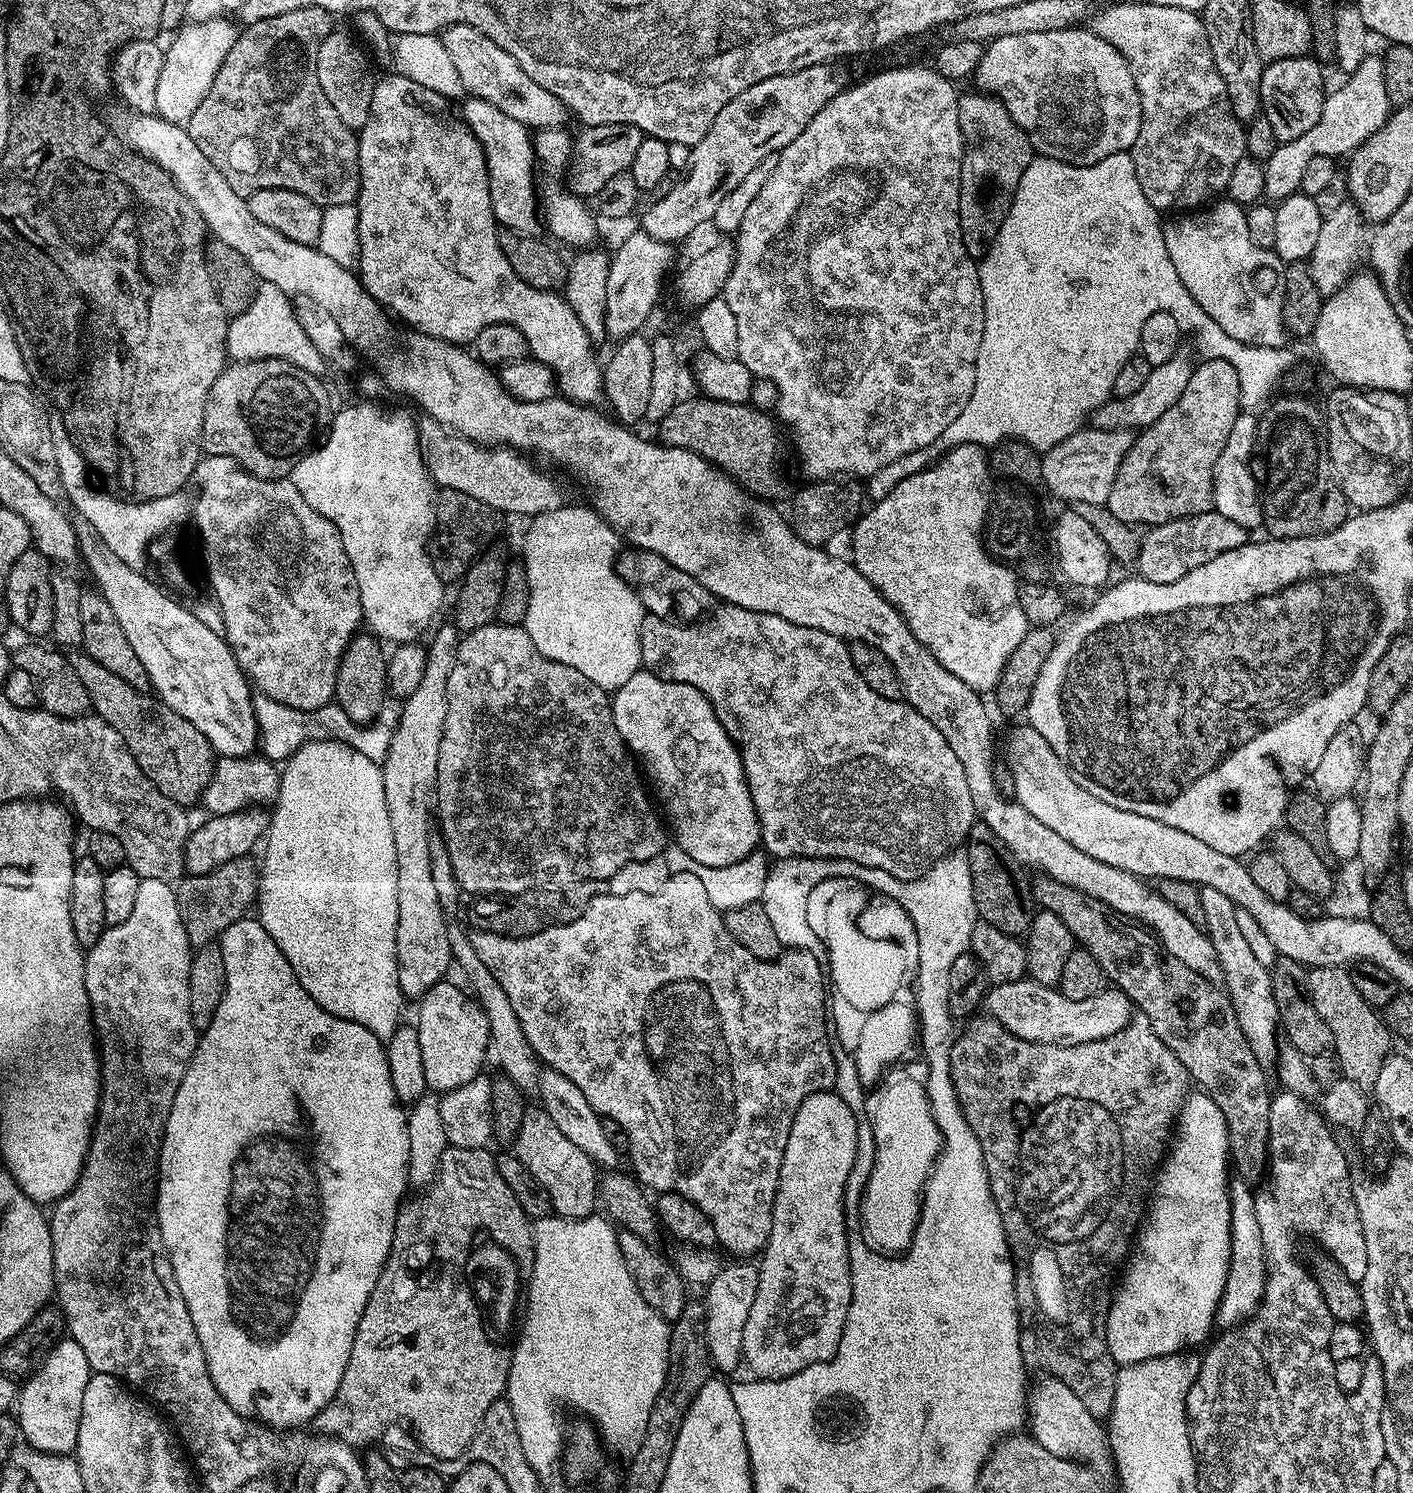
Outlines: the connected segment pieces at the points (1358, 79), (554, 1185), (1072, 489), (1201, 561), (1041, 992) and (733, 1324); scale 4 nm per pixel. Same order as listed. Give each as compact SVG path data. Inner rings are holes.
M1369 54L1348 77L1341 88L1336 88L1327 93L1322 106L1322 118L1301 134L1285 144L1279 143L1263 165L1264 170L1264 196L1269 201L1279 202L1285 196L1295 196L1300 192L1302 174L1310 158L1347 157L1356 151L1366 138L1370 138L1388 120L1394 105L1390 102L1386 90L1386 74L1384 62L1379 55Z
M525 1111L522 1128L516 1135L514 1155L522 1162L522 1166L526 1166L526 1170L530 1170L530 1174L534 1174L542 1190L546 1190L555 1215L563 1220L585 1220L597 1211L596 1165L589 1156L582 1154L582 1150L578 1150L578 1146L574 1146L574 1142L570 1142L570 1138L566 1138L566 1134L562 1134L562 1130L558 1130L558 1126L554 1126L554 1122L550 1122L547 1112Z
M1081 428L1043 453L1043 487L1049 488L1058 499L1069 500L1072 506L1078 502L1107 505L1110 486L1114 486L1114 478L1118 478L1118 466L1122 466L1122 458L1126 458L1133 439L1133 433L1127 428Z
M1216 511L1194 514L1190 518L1178 518L1165 524L1149 527L1144 532L1142 550L1134 565L1139 579L1149 580L1155 584L1173 584L1178 578L1186 578L1190 570L1198 570L1198 566L1206 566L1218 554L1226 554L1226 550L1238 550L1238 546L1249 543L1249 529L1238 526L1238 522L1230 522L1230 518L1222 518Z
M1027 978L992 984L987 989L982 1008L1010 1034L1026 1042L1058 1046L1078 1046L1082 1042L1094 1042L1116 1034L1132 1021L1134 1015L1132 1001L1119 990L1101 990L1096 996L1071 1000L1056 988L1047 988Z
M752 1262L725 1263L720 1273L707 1284L708 1297L702 1300L704 1306L704 1329L708 1343L708 1356L717 1373L732 1372L741 1367L744 1351L742 1350L742 1330L746 1318L750 1318L750 1306L754 1306L754 1294L758 1294L759 1267Z

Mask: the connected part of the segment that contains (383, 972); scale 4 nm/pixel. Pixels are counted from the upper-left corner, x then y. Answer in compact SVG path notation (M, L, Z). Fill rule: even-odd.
M316 740L306 741L301 748L287 760L283 761L282 771L280 773L280 789L274 801L274 807L270 812L268 821L268 831L266 839L263 841L262 849L264 848L264 864L262 860L262 871L260 872L260 887L258 889L258 909L260 908L260 916L258 915L259 927L263 928L265 936L272 939L272 943L278 946L282 959L288 963L288 967L294 970L296 982L301 984L306 994L310 994L310 998L314 1002L318 1002L318 1006L322 1010L326 1010L328 1015L342 1018L350 1024L358 1026L366 1026L366 1030L370 1030L380 1041L388 1041L396 1032L400 1020L400 1000L402 1001L402 993L398 986L398 962L396 961L396 931L398 930L398 866L394 858L394 834L390 834L390 814L386 814L386 790L382 786L382 774L380 773L381 765L366 755L360 754L358 750L354 750L350 745L343 744L340 741L334 740Z

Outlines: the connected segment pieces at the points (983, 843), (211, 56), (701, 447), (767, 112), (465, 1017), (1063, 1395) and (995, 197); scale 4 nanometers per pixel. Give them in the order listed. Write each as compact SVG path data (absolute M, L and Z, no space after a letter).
M982 822L973 824L968 831L966 855L977 917L1006 934L1023 937L1028 931L1033 913L1028 912L1030 884L1024 881L1025 869L1016 855L996 837L990 826Z
M228 18L185 23L173 35L176 37L164 53L162 74L158 76L155 115L175 124L187 125L202 98L206 98L206 90L210 90L214 74L218 74L218 66L222 66L226 54L230 54L230 46L234 46L237 35L237 25Z
M680 399L674 410L657 423L659 443L667 448L682 447L696 452L702 459L735 478L741 489L747 490L753 497L760 496L756 498L761 501L787 501L793 495L794 487L787 474L776 468L781 432L777 421L769 413L753 408L751 403L699 399Z
M832 62L815 64L785 76L766 78L750 86L750 90L742 90L738 98L730 98L730 102L718 110L718 118L714 118L710 130L706 130L706 138L687 149L684 173L677 175L670 194L643 209L644 217L639 224L642 231L664 244L675 245L676 240L686 239L691 232L711 222L718 202L722 202L738 182L743 182L762 158L775 156L790 146L790 142L810 126L814 114L844 91L844 72L836 67L840 66Z
M438 983L419 997L420 1013L414 1020L422 1046L422 1070L426 1072L429 1089L437 1094L466 1086L466 1082L481 1075L484 1055L486 1058L490 1052L488 1022L483 1009L463 987L448 983Z
M1040 1374L1031 1381L1026 1409L1026 1424L1032 1439L1036 1440L1044 1450L1055 1457L1067 1460L1079 1460L1099 1473L1105 1473L1112 1466L1111 1449L1108 1443L1106 1428L1081 1400L1074 1395L1074 1390L1066 1386L1058 1378Z
M979 90L971 91L965 96L963 93L958 99L958 126L964 139L964 161L960 167L960 229L968 253L974 258L982 258L996 240L998 230L1002 230L1002 222L1006 222L1006 214L1012 205L1012 193L1016 191L1034 153L1027 134L1016 125L1014 118L1010 118L1006 106L1002 106L999 98Z

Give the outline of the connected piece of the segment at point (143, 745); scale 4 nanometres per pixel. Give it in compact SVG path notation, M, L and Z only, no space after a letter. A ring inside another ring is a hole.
M77 651L71 657L71 662L74 674L78 674L82 686L86 686L91 711L118 730L133 754L134 761L138 762L138 766L142 768L142 773L146 774L147 778L154 782L154 786L174 802L183 806L190 806L195 800L197 803L204 795L218 759L205 734L166 706L157 695L134 690L134 686L122 682L118 674L110 674L106 666L98 666L98 662L94 662L94 658L90 658L87 652Z

